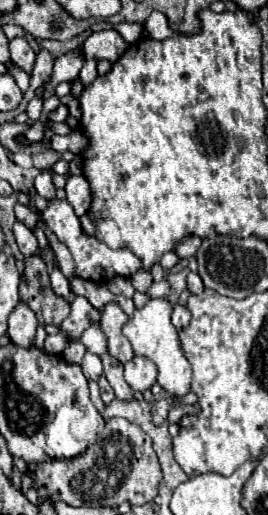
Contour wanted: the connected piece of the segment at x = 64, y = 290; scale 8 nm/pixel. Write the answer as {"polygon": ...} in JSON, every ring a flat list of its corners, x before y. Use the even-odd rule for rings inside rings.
{"polygon":[[54,264,54,270,50,274,50,282,52,282,52,290,58,294,58,296,68,296,70,294,70,284,68,280,64,278,64,274,58,270,58,264]]}

